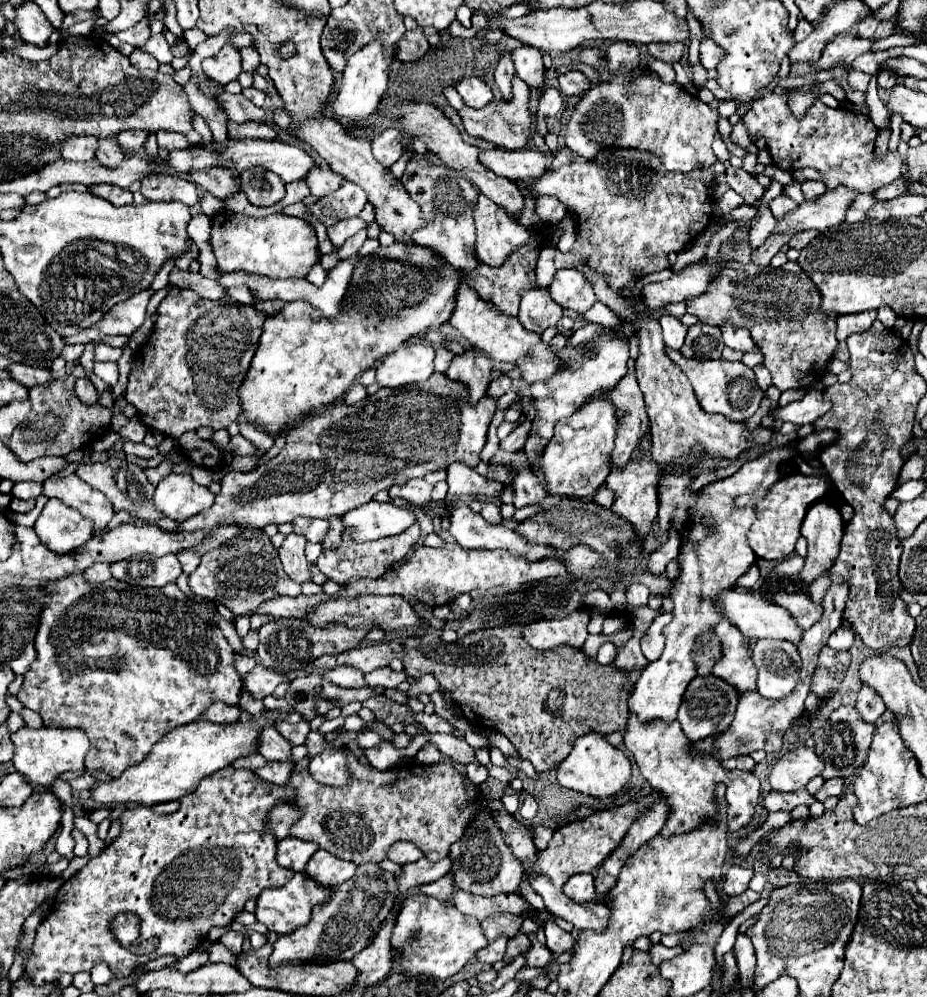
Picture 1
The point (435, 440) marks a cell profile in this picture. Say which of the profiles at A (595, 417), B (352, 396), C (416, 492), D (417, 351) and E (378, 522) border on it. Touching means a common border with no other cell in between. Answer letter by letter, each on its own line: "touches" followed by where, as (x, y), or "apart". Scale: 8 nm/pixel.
A: apart
B: touches (354, 403)
C: touches (406, 483)
D: touches (408, 384)
E: touches (356, 507)

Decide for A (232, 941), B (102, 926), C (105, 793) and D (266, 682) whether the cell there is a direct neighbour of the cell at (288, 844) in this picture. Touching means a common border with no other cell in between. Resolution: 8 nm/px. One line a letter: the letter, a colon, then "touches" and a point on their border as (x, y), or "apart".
A: apart
B: touches (278, 862)
C: apart
D: apart

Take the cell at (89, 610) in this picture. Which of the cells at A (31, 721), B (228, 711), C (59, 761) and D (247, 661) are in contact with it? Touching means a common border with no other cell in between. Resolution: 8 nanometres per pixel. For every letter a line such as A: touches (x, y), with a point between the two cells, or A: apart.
A: touches (36, 712)
B: touches (222, 702)
C: touches (80, 730)
D: touches (236, 668)

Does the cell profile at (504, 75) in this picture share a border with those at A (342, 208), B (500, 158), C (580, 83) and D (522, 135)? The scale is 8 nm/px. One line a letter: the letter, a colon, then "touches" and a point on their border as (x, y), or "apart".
A: apart
B: apart
C: apart
D: touches (511, 89)

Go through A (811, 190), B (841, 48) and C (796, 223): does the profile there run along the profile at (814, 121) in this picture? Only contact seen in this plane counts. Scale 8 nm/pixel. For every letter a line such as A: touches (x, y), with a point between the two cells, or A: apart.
A: touches (824, 184)
B: apart
C: touches (846, 188)

